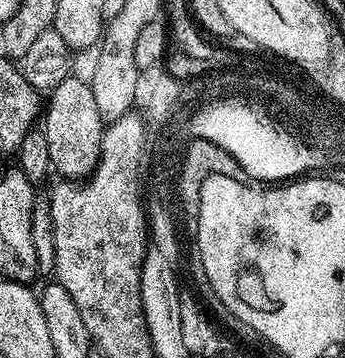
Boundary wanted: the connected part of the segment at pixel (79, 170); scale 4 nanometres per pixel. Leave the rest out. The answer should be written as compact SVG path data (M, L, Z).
M78 75L66 77L55 89L50 90L45 101L45 112L41 117L41 129L49 143L49 159L52 170L60 178L82 182L91 176L99 162L101 139L105 123L93 103L93 91L86 80Z

